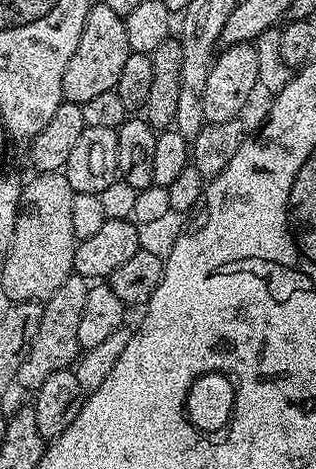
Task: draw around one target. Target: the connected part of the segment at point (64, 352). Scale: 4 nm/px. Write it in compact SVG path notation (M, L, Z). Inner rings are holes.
M70 274L51 296L43 303L43 320L39 320L39 332L35 332L35 340L31 340L31 348L25 354L23 364L17 373L16 385L36 388L51 376L51 372L68 370L76 363L82 353L79 344L79 320L83 317L83 308L87 305L87 292L90 279L80 278L77 274Z

